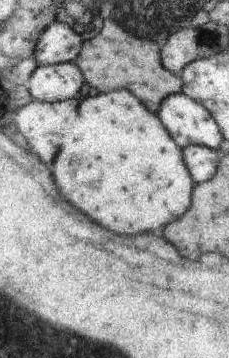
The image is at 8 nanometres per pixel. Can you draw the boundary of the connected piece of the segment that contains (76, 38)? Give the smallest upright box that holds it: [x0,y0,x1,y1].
[33,21,83,66]

